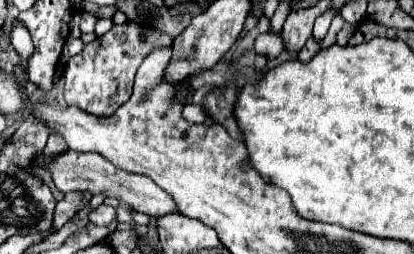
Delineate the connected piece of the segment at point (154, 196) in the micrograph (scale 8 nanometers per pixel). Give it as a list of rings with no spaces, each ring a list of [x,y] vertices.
[[[65,150],[53,158],[45,158],[43,152],[39,152],[33,158],[35,166],[47,166],[57,190],[61,190],[63,194],[67,192],[91,192],[91,194],[103,194],[103,196],[113,196],[121,202],[127,202],[135,212],[143,212],[153,216],[155,220],[177,212],[177,204],[173,198],[169,198],[169,194],[161,188],[157,188],[157,184],[153,184],[153,180],[149,180],[147,176],[139,176],[139,174],[129,174],[125,170],[115,168],[109,160],[105,160],[103,156],[97,156],[93,152],[73,152],[73,150]]]

